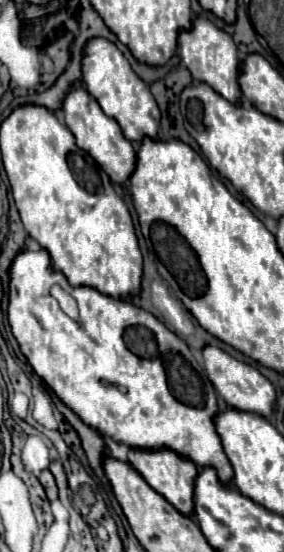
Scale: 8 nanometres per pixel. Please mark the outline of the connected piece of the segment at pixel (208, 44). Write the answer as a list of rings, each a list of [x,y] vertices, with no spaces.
[[[199,18],[193,22],[191,30],[183,30],[179,34],[179,56],[195,80],[209,84],[217,94],[221,94],[231,104],[241,102],[241,88],[237,88],[237,68],[241,68],[237,46],[233,38],[221,28],[217,28],[211,20]]]

